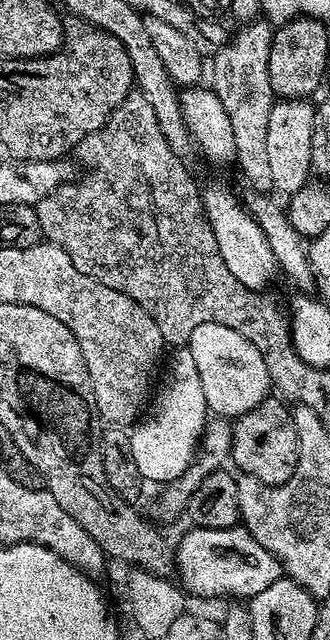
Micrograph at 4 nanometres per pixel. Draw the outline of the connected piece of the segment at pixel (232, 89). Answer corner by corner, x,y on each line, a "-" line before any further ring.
257,18
245,23
240,33
233,35
228,43
215,53
210,60
210,87
222,105
230,126
234,126
234,150
236,151
235,167
240,167
240,172
253,184
255,191
260,194
268,194
273,191
270,178
270,165
266,155
266,125
270,123
270,110
274,103
272,87
270,86
270,70
268,59
270,58
270,42
272,41
273,25
263,18

